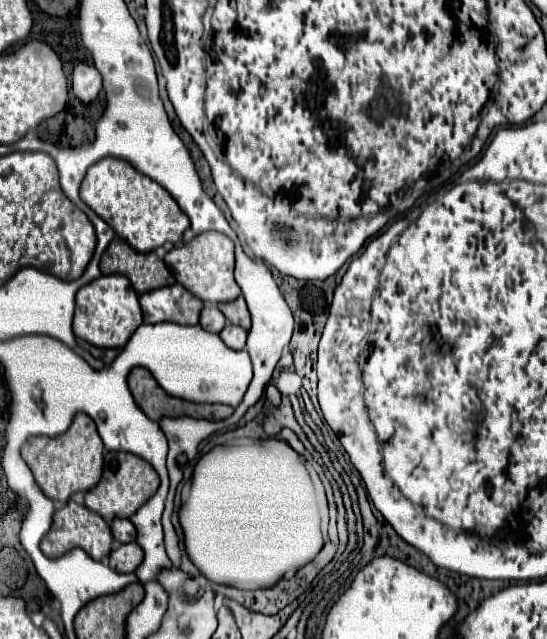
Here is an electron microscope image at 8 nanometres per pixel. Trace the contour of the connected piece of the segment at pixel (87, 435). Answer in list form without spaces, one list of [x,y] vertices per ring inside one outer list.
[[[82,412],[74,416],[70,428],[64,434],[54,438],[34,436],[28,438],[26,444],[22,446],[22,458],[30,466],[40,490],[48,498],[58,500],[62,504],[66,504],[74,492],[86,492],[94,484],[98,484],[102,476],[102,454],[104,454],[104,446],[96,432],[96,426],[90,420],[90,416]]]

